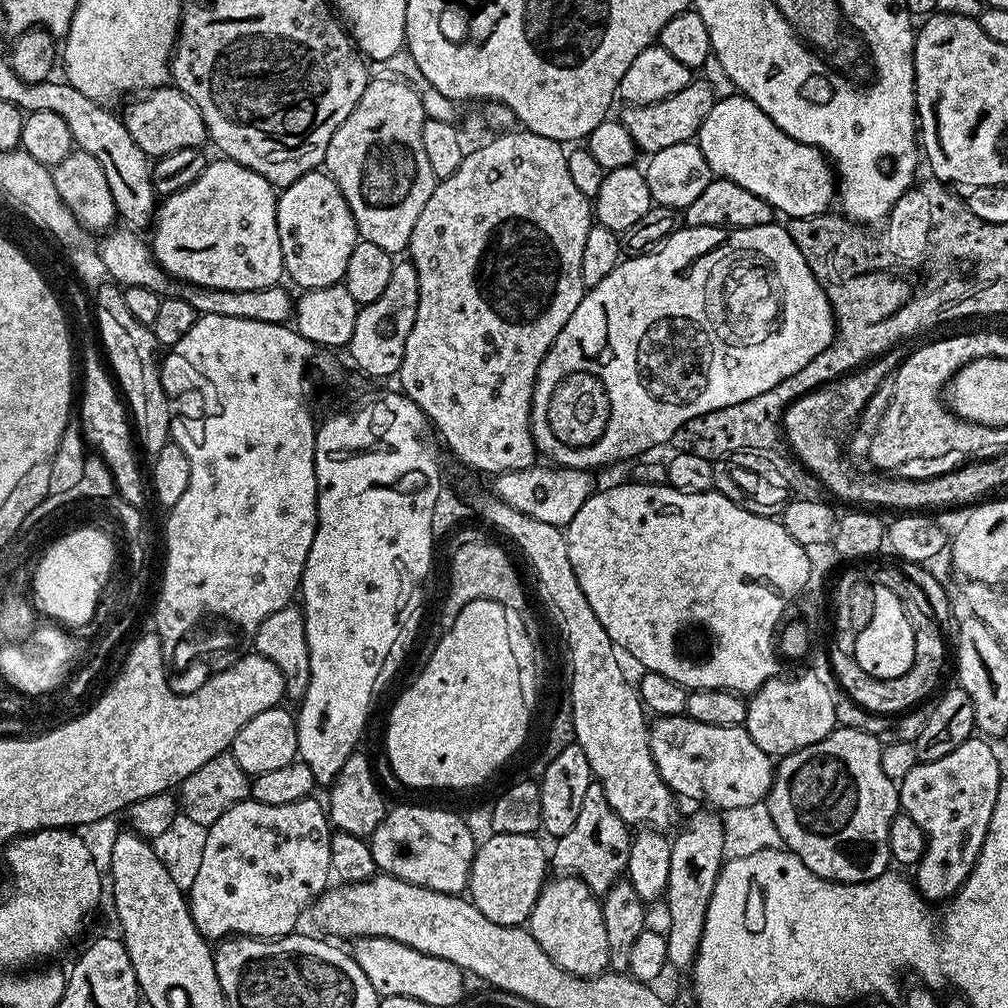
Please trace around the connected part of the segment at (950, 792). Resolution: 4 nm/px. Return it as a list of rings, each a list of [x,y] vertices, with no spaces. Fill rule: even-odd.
[[[973,734],[966,742],[962,742],[962,746],[950,750],[950,754],[946,754],[943,758],[919,761],[914,766],[914,770],[910,770],[910,774],[906,774],[906,778],[899,781],[901,809],[906,814],[910,814],[910,818],[914,818],[918,826],[922,826],[928,838],[928,847],[925,848],[914,870],[916,872],[914,883],[925,900],[944,902],[951,899],[974,870],[978,854],[986,842],[990,814],[994,814],[994,802],[998,798],[1001,779],[998,763],[990,750],[989,741]]]

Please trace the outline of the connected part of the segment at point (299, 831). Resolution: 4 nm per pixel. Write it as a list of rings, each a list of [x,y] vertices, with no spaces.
[[[316,798],[290,802],[290,806],[266,806],[260,804],[257,800],[243,800],[238,806],[230,806],[218,822],[207,825],[206,847],[202,850],[202,866],[198,866],[198,874],[194,878],[194,886],[190,889],[190,907],[194,926],[202,933],[205,940],[209,942],[219,942],[233,934],[241,936],[254,936],[258,940],[279,940],[282,936],[291,936],[297,931],[296,923],[300,920],[300,915],[305,915],[306,910],[311,909],[314,901],[321,896],[329,887],[330,873],[330,838],[333,829],[330,827],[330,821],[326,815],[326,808],[323,803],[320,804]]]

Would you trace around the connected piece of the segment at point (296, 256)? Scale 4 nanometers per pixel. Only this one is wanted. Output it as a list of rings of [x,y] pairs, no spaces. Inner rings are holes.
[[[323,170],[302,174],[302,178],[277,195],[276,213],[287,279],[292,279],[300,290],[341,283],[346,262],[350,262],[350,250],[358,242],[358,233],[350,206],[332,177]]]

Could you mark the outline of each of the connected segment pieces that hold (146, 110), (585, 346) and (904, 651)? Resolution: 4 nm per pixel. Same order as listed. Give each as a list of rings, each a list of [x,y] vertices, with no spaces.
[[[165,86],[151,89],[141,95],[125,112],[122,119],[126,130],[130,130],[130,138],[142,146],[142,150],[150,158],[159,158],[166,154],[174,154],[174,150],[187,148],[203,149],[208,140],[208,131],[204,125],[198,106],[188,96],[181,94],[175,86]]]
[[[773,222],[766,226],[734,229],[681,226],[659,248],[643,256],[621,259],[616,268],[610,270],[610,274],[606,274],[602,282],[598,282],[598,286],[585,291],[582,302],[578,302],[578,310],[574,310],[574,314],[570,314],[570,322],[562,326],[536,375],[532,395],[532,437],[536,443],[536,451],[541,457],[549,456],[553,465],[585,470],[597,470],[603,464],[616,464],[619,460],[631,461],[633,458],[643,457],[640,456],[643,452],[648,452],[659,444],[667,445],[678,426],[689,424],[694,418],[705,416],[714,410],[758,398],[758,394],[766,394],[766,390],[774,390],[778,382],[790,378],[790,374],[798,374],[798,370],[802,370],[806,362],[818,358],[822,350],[831,346],[837,331],[832,304],[826,298],[824,288],[816,280],[806,258],[802,258],[802,250],[798,250],[794,238],[790,238],[783,223]]]
[[[875,585],[872,592],[872,613],[864,624],[864,629],[856,632],[856,664],[865,672],[865,677],[873,680],[889,680],[898,678],[910,670],[914,662],[914,642],[916,635],[910,626],[910,618],[906,618],[906,610],[902,610],[902,602],[894,590],[886,590],[886,586]]]

